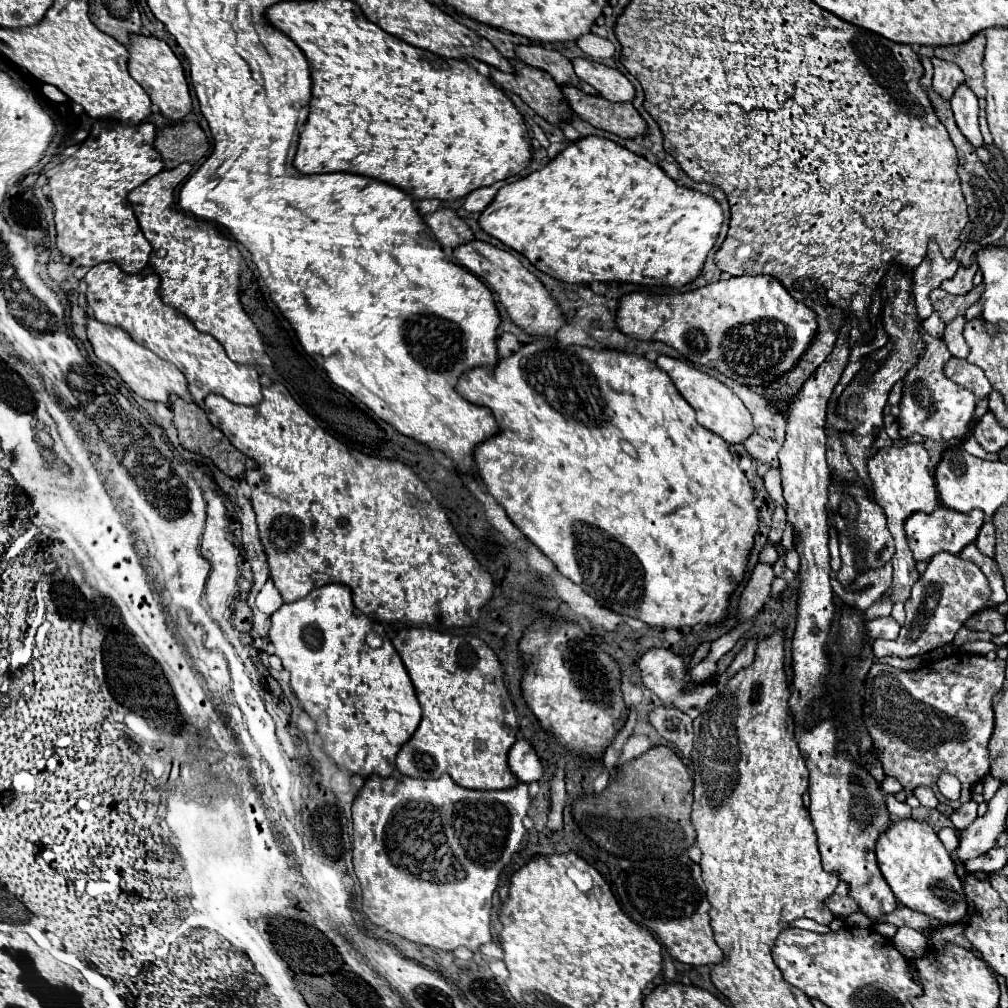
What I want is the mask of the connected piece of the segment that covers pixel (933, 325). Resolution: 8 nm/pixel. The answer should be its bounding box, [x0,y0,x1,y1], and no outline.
[923,314,945,336]

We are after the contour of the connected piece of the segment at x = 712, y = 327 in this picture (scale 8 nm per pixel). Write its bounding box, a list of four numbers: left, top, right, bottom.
[615,274,817,386]

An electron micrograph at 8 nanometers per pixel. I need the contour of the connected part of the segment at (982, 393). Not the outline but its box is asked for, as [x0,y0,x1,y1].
[945,358,993,398]

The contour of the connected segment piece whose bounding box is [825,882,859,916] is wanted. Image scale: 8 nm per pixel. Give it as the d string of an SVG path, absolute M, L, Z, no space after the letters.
M839 882L837 890L831 894L831 898L827 898L825 906L835 914L835 916L849 916L853 912L859 910L859 906L849 898L847 894L847 884Z

